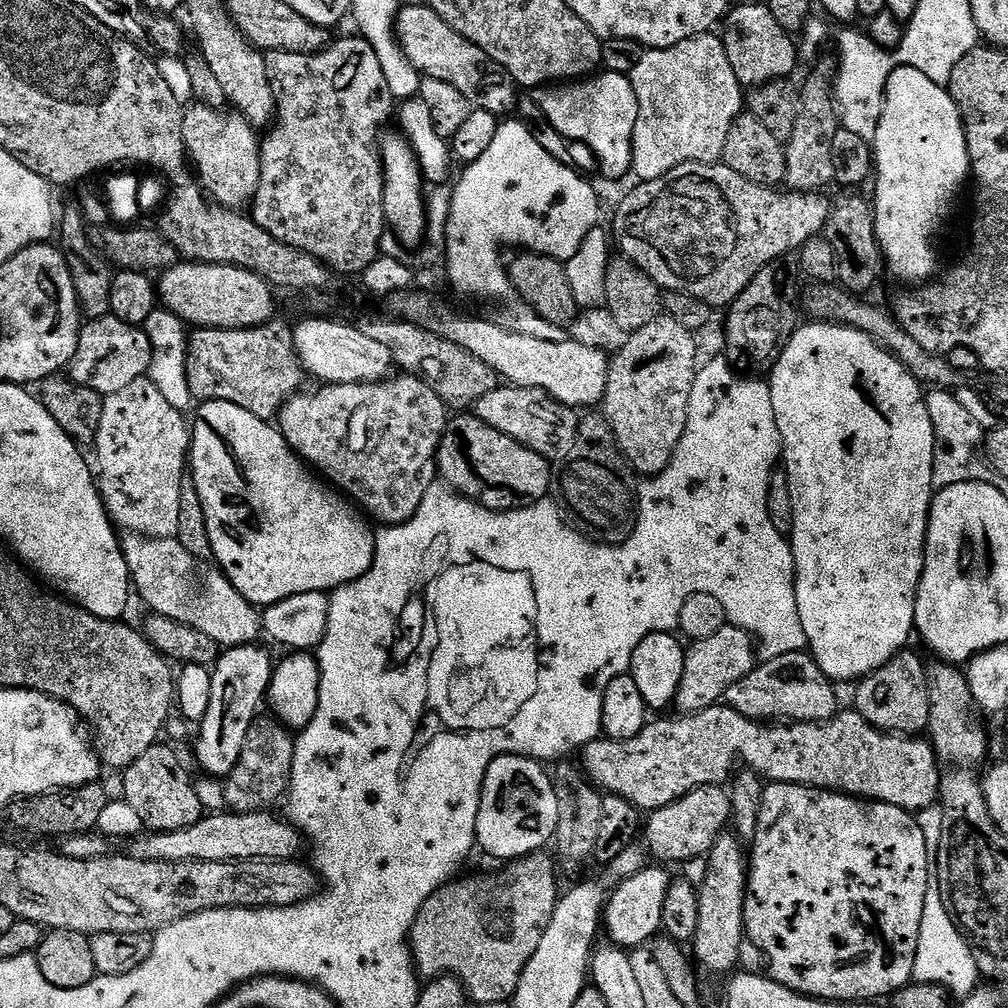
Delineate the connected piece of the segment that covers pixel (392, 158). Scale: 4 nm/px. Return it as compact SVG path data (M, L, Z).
M385 135L382 140L384 161L384 218L387 227L400 240L405 249L423 245L428 230L425 212L426 181L421 173L420 164L416 161L416 152L403 135Z

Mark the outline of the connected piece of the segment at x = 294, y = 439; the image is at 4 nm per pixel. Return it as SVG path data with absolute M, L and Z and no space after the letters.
M404 374L401 375L401 377L401 380L389 378L378 384L324 384L320 386L317 392L301 390L284 403L284 407L280 409L278 417L280 433L284 435L292 451L295 452L305 464L315 469L331 487L343 493L349 501L359 505L359 507L380 526L405 524L418 510L418 506L422 502L424 495L434 486L434 481L438 476L437 469L435 468L436 454L440 450L440 440L444 437L444 427L447 426L450 419L450 412L444 400L438 398L438 394L434 394L434 390L430 390L430 386L424 383L423 379L411 374Z

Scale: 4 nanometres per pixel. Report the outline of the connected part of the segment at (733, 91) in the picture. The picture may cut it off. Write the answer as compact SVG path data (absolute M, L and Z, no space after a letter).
M705 34L695 36L686 42L678 42L673 48L645 51L641 61L634 66L630 73L630 79L638 98L638 122L634 126L634 138L632 139L632 172L634 176L637 176L635 178L637 181L657 180L670 170L674 170L683 164L714 164L723 157L726 138L730 134L730 126L736 121L736 117L741 115L743 108L740 107L744 104L743 94L745 95L745 93L742 91L742 86L730 66L730 58L726 58L724 41L719 35Z

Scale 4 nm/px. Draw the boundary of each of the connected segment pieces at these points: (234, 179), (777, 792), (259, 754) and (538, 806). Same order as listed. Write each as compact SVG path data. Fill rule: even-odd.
M196 102L184 108L182 134L184 135L184 151L194 165L195 175L205 193L221 208L247 209L251 205L253 196L256 195L260 181L261 141L258 139L257 129L253 128L250 121L238 111L212 108L208 104Z
M769 783L764 789L763 808L757 822L757 832L755 839L750 844L750 867L748 870L747 891L751 898L744 901L744 931L747 939L752 940L758 947L764 951L764 956L769 960L767 971L770 973L771 979L776 980L782 986L786 986L791 992L799 992L801 996L831 1002L831 1000L876 1000L879 996L884 998L891 997L893 992L898 992L902 988L908 987L912 980L912 971L914 970L914 958L918 948L918 934L920 933L920 923L922 922L922 914L926 905L929 903L928 896L928 876L930 880L930 848L928 852L928 840L924 837L924 832L915 824L913 813L903 812L898 806L890 806L889 804L878 804L875 802L865 802L859 798L851 796L842 796L839 792L826 792L823 788L805 788L803 784L778 784Z
M258 718L246 734L242 754L236 768L226 778L228 789L224 796L228 799L227 807L232 812L258 812L271 809L285 799L292 779L292 763L296 753L293 733L275 718Z
M496 756L494 762L486 770L484 789L480 795L478 818L476 819L476 839L479 847L485 848L492 856L503 862L515 862L521 856L530 856L539 852L556 835L558 826L558 794L554 794L554 786L549 769L541 761L532 760L529 756Z

